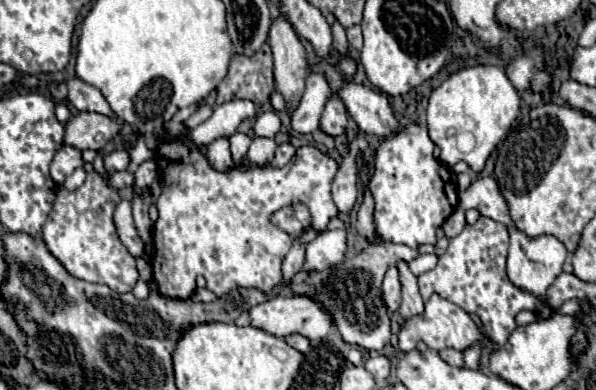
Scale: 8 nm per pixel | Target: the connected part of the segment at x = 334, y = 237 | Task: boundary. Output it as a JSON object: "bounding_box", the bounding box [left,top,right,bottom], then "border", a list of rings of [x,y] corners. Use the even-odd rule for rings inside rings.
{"bounding_box":[303,230,347,270],"border":[[[327,230],[307,244],[307,260],[303,270],[323,270],[339,264],[347,252],[347,230]]]}

